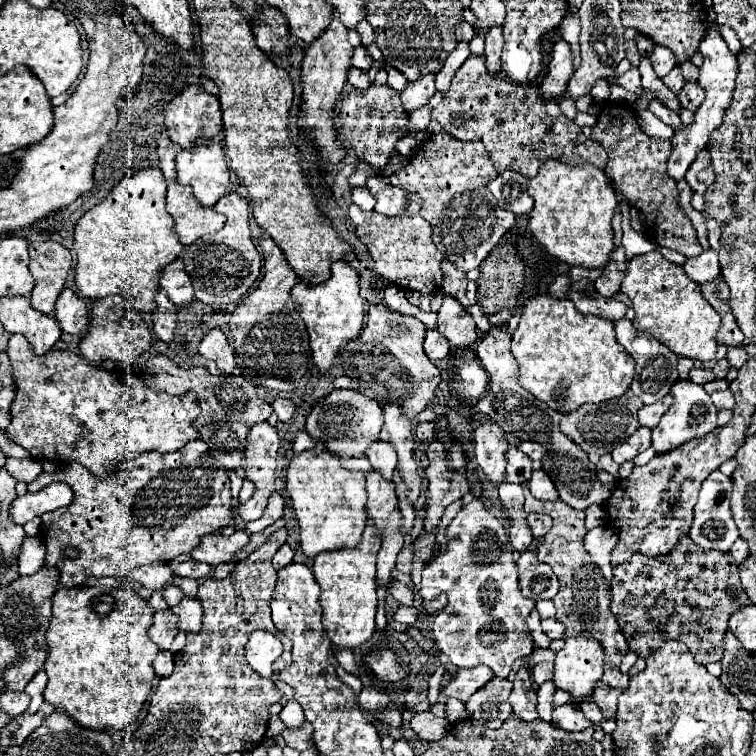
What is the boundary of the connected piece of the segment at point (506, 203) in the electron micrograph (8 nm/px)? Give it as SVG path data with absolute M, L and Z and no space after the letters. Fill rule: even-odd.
M504 171L500 173L488 187L500 207L516 213L516 215L526 215L532 211L534 201L526 193L528 179L516 171Z

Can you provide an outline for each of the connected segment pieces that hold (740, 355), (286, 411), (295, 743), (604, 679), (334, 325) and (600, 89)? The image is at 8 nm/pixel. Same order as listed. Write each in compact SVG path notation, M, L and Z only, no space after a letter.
M728 347L728 363L730 363L730 367L736 367L736 369L740 369L744 363L746 363L746 359L748 359L748 355L746 355L746 351L744 351L744 347Z
M276 399L274 403L272 403L272 409L274 409L274 413L278 415L278 419L282 421L282 423L288 423L290 419L292 419L292 415L294 415L294 403L290 401L290 399Z
M304 721L304 725L298 727L298 729L284 729L282 737L284 737L288 747L292 747L296 751L306 751L314 745L314 739L312 739L314 737L314 727L308 721Z
M526 491L524 509L528 513L532 513L532 511L546 513L554 521L552 529L544 535L536 555L540 561L544 561L552 567L554 575L560 581L560 591L554 597L554 605L556 605L556 619L566 625L566 637L578 637L578 635L594 637L596 641L602 643L602 647L606 651L604 675L596 683L592 697L598 703L598 707L602 709L602 713L612 719L616 715L616 701L618 701L620 693L628 687L628 681L630 681L630 675L624 675L620 671L620 661L628 651L628 643L616 623L616 617L610 611L610 587L608 587L602 571L594 565L592 557L584 549L584 535L588 533L584 527L586 515L584 515L584 511L576 511L560 501L540 503L528 491Z
M348 261L332 263L332 275L328 281L312 285L308 281L298 281L292 287L292 295L300 303L300 317L306 323L310 335L310 347L314 355L314 363L320 371L328 371L340 345L352 341L360 335L362 319L364 319L364 301L358 293L358 271Z
M608 81L596 83L596 85L592 87L592 95L594 95L594 101L596 101L596 103L608 101L608 95L610 95L610 85L608 85Z

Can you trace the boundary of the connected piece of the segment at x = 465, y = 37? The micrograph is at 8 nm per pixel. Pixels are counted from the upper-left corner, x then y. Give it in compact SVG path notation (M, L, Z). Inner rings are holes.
M460 21L460 23L456 25L456 39L470 43L470 41L474 39L474 29L472 29L472 25L466 23L466 21Z

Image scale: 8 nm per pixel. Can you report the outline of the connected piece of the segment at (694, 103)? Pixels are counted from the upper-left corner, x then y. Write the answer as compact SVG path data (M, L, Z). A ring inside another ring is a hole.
M686 83L682 87L678 99L680 99L682 109L688 109L694 113L704 103L704 89L698 83Z

